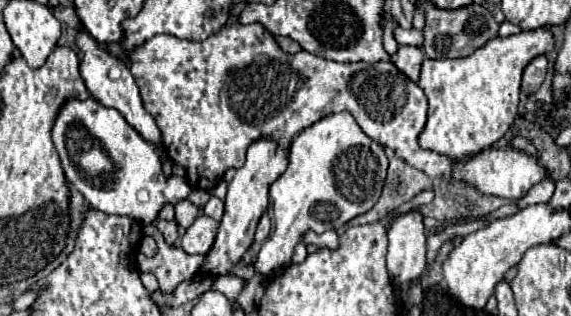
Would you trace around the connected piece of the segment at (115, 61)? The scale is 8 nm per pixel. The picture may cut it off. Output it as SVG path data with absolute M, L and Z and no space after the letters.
M80 31L76 35L76 45L82 49L80 73L82 73L82 79L84 79L86 87L88 87L88 91L90 91L90 95L100 105L106 105L110 109L118 109L122 113L122 117L128 121L130 127L134 127L148 143L160 147L162 133L158 133L158 125L156 125L154 117L150 117L150 113L146 113L146 109L142 107L142 99L140 99L140 93L138 93L138 85L134 81L130 69L126 67L126 63L120 61L118 57L112 57L110 53L102 51L86 31Z

